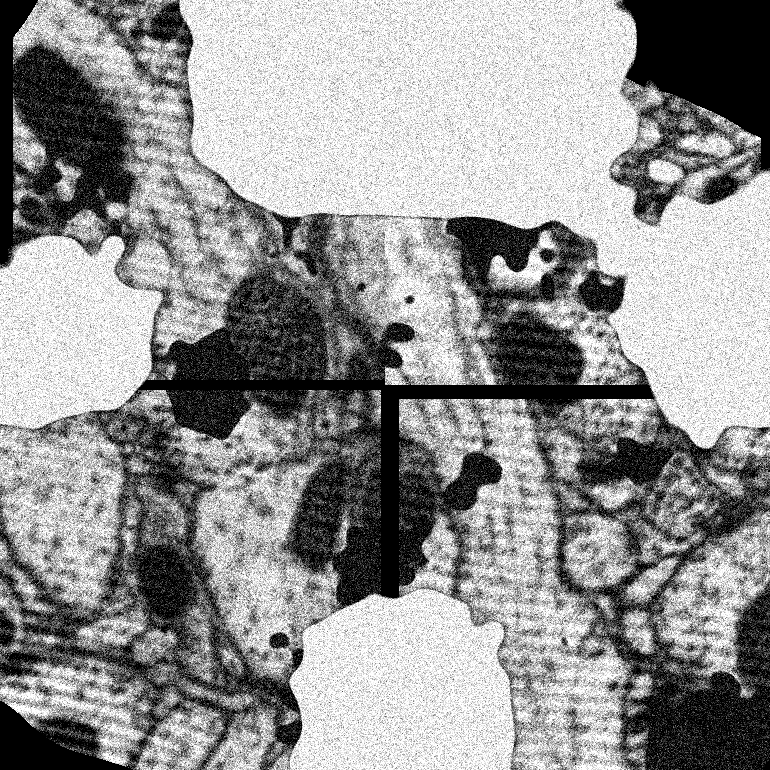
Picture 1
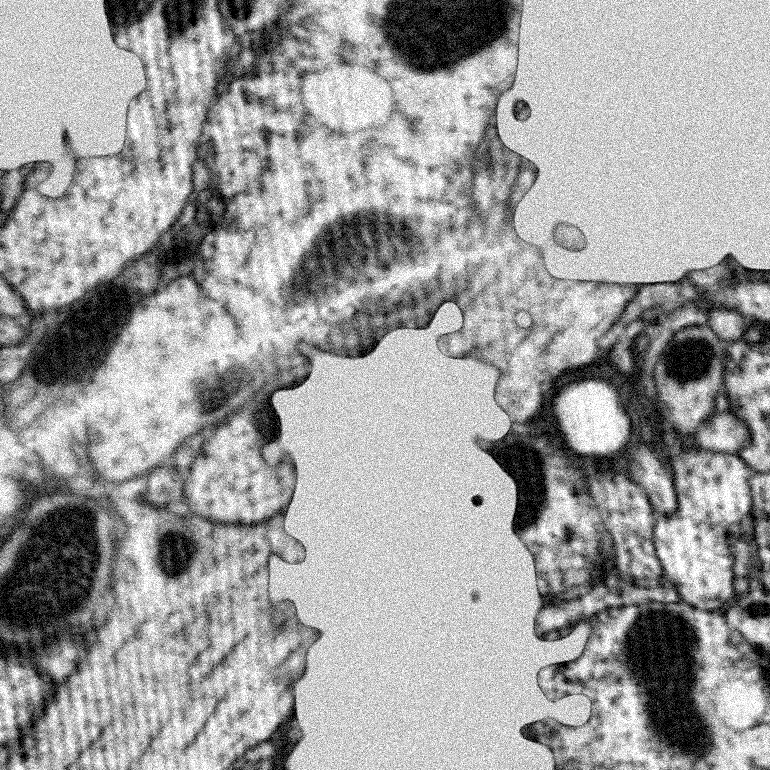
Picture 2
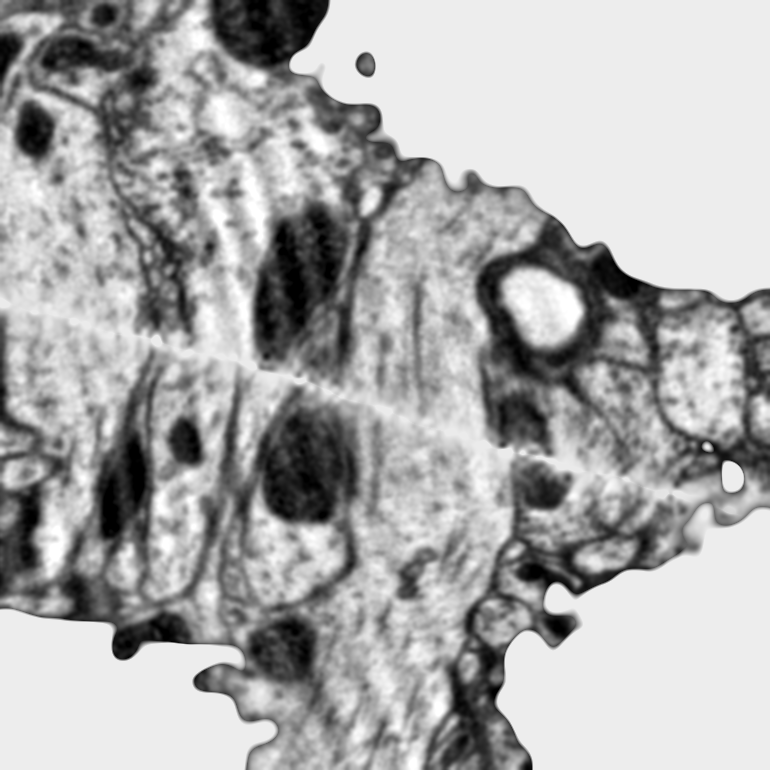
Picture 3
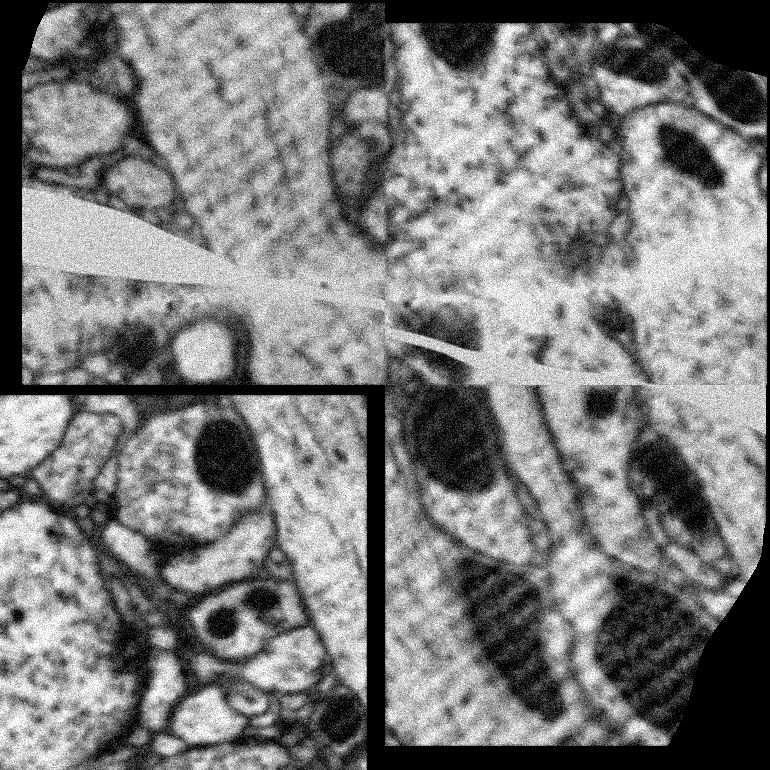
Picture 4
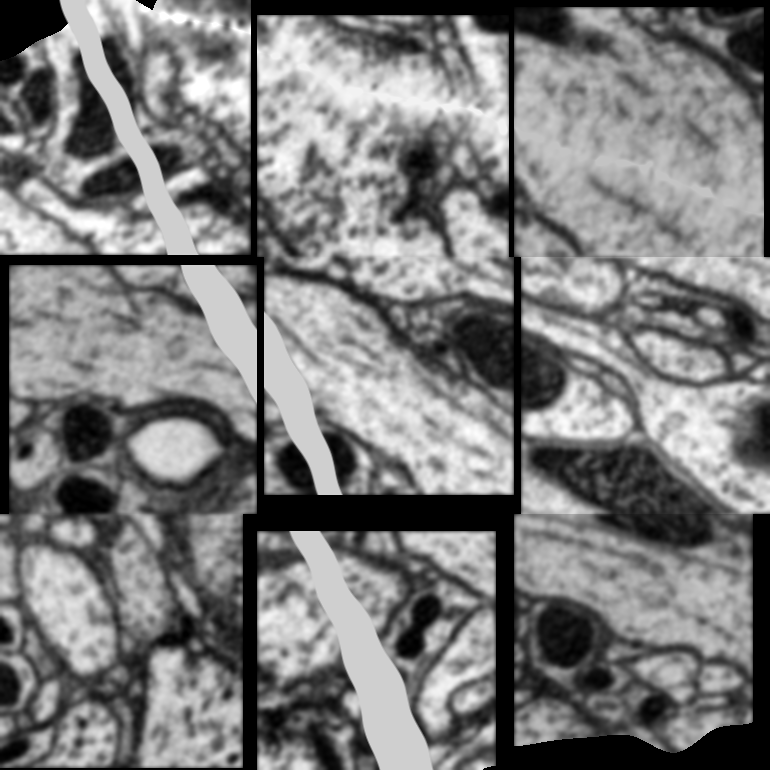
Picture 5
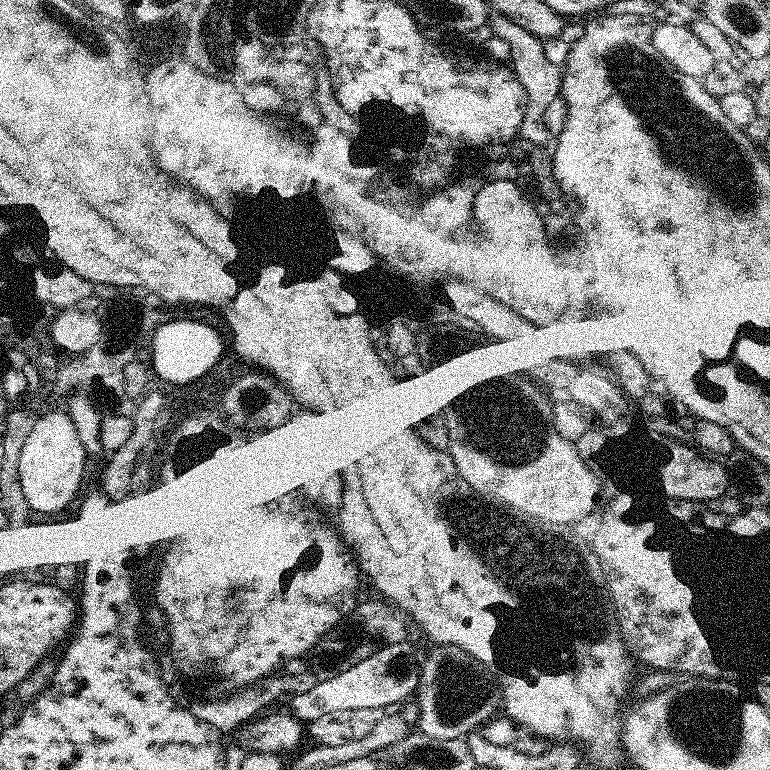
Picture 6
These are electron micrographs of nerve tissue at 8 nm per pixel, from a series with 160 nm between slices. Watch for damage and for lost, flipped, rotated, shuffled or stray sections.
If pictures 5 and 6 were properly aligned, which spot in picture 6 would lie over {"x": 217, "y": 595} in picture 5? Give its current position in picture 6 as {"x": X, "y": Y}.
{"x": 183, "y": 558}

